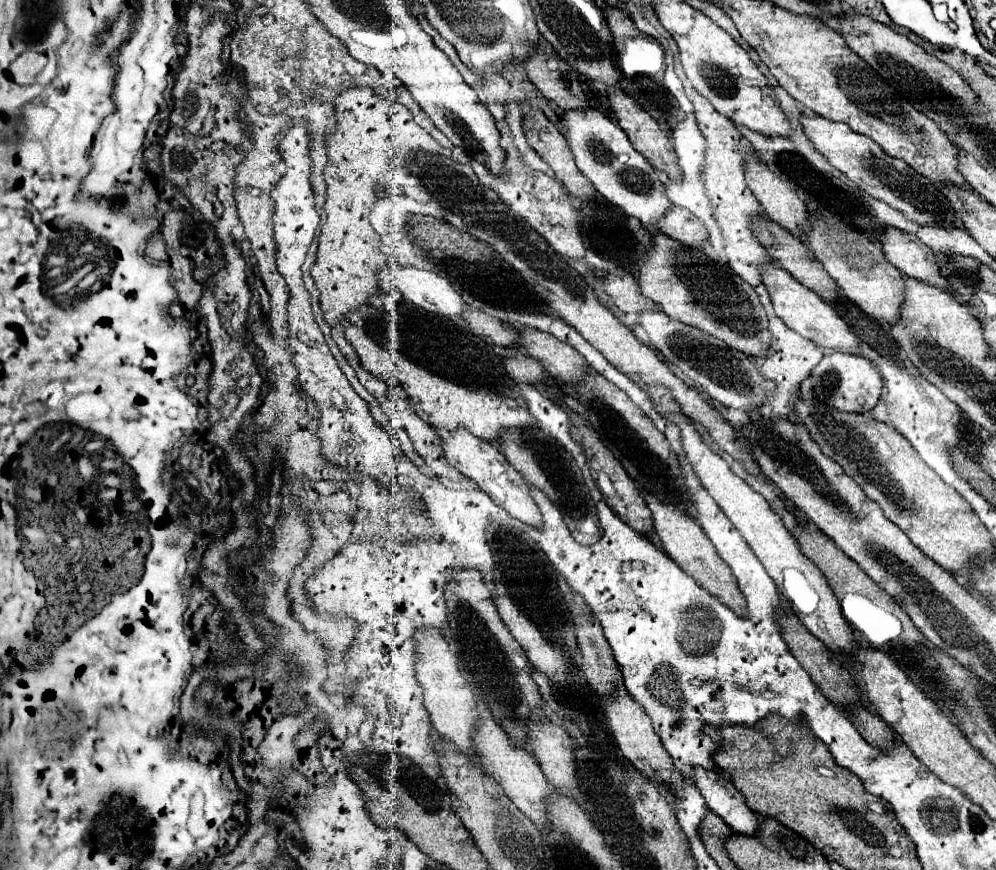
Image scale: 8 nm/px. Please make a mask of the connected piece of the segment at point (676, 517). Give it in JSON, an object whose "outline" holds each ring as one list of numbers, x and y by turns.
{"outline":[[649,496,647,502,653,512,655,532,661,540,665,552,677,564,681,564,681,570,689,572,697,580,697,584,701,584,701,588,705,588,707,592,713,592,713,596,717,596,717,600,721,600,721,604,725,604,727,608,733,608,733,612,737,612,741,616,741,612,745,612,745,598,741,596,741,590,737,588,737,580,733,580,733,572,729,572,729,566,719,558,717,550,713,548,711,540,705,536,705,532,679,508,673,508,671,504,657,500,655,496]]}

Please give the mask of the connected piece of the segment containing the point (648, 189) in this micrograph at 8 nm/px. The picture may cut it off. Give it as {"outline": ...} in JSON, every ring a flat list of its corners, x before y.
{"outline":[[597,108,569,110,563,114,563,124,565,138,571,152,575,154,577,168,593,182,597,192,621,208,625,214,637,218,645,228,659,232,657,222,661,216,665,216,667,208,673,208,673,204,665,196,665,186,659,180,659,174,631,146,627,134]]}

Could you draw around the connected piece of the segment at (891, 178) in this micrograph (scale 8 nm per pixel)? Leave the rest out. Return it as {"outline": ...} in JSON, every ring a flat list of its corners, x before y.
{"outline":[[803,112,803,128,815,148,837,168,841,170,849,180,853,180,861,190,871,194,877,200,883,200,891,208,897,208,905,214,907,220,913,220,917,224,941,224,941,228,963,228,961,220,957,220,957,212,949,208,949,200,941,196,939,188,915,172,911,166,907,166,903,160,887,156,879,144,875,144,871,138,853,132,847,124,825,120,813,112]]}

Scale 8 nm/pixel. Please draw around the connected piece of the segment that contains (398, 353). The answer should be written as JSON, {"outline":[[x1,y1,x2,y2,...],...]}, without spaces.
{"outline":[[363,306,359,308,357,312,351,312,349,318,345,320,345,338,353,344,353,348,357,350,359,358,361,358,361,366,365,370,369,370,373,376,377,378,383,378,387,382,395,382,395,384,401,384,405,388,405,392,409,394,409,402,413,406,413,410,433,428,437,430,449,430,449,428,465,428,469,432,473,432,473,436,481,438,481,440,489,440,489,442,497,442,501,432,503,430,511,430,511,428,533,428,537,424,533,424,531,416,529,416,529,408,525,404,525,398,521,396,521,390,519,390,519,384,505,372,505,364,503,364,503,358,491,348,487,346,479,336,475,336,469,328,465,326,457,326,457,322,453,320,447,320,447,318,441,318,441,316,433,316,433,314,427,314,423,310,383,310,383,308,375,308,375,306]]}

